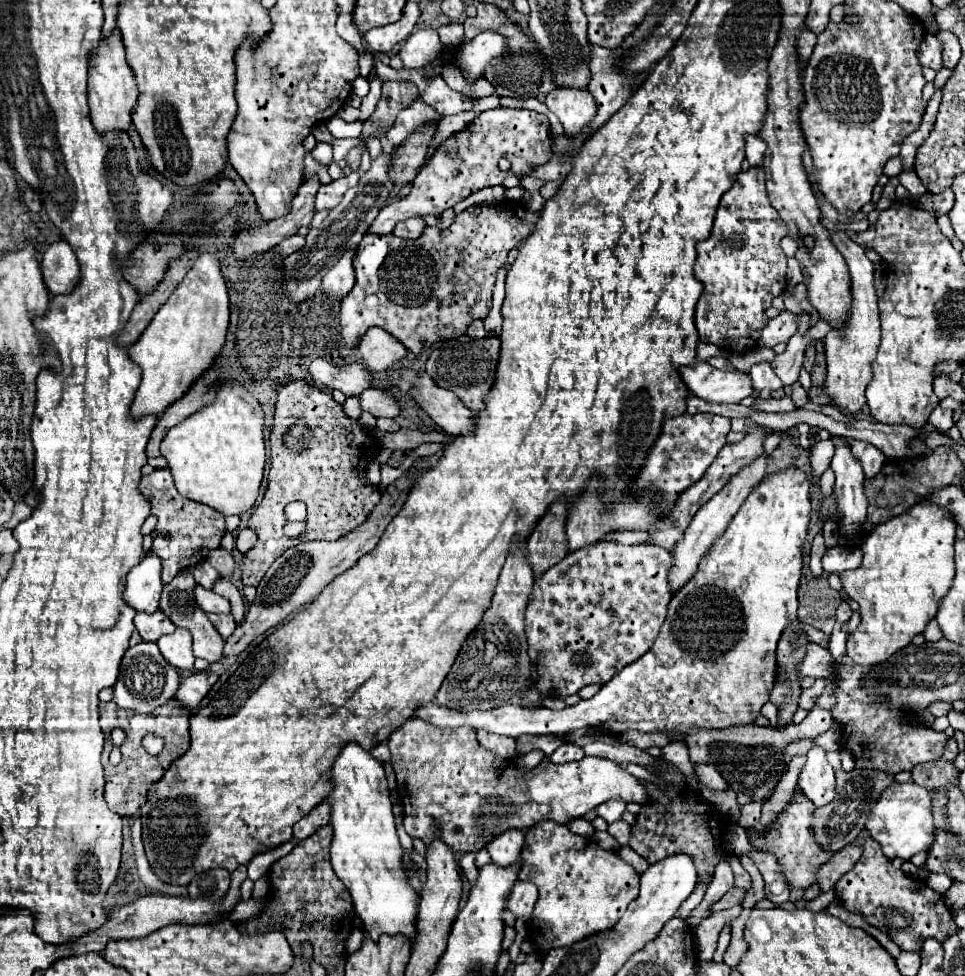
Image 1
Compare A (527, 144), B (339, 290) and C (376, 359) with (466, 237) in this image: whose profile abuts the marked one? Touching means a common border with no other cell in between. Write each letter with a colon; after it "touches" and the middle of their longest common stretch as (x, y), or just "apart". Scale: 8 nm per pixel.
A: touches (379, 233)
B: touches (354, 272)
C: touches (388, 332)

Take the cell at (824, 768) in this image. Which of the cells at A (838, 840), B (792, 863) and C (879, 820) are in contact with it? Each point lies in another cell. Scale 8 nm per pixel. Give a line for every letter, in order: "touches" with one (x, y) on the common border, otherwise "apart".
A: touches (835, 792)
B: touches (809, 799)
C: apart

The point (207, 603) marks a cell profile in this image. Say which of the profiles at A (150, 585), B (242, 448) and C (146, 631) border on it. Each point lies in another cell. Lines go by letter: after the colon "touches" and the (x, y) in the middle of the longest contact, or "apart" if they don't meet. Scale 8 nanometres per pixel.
A: apart
B: apart
C: apart

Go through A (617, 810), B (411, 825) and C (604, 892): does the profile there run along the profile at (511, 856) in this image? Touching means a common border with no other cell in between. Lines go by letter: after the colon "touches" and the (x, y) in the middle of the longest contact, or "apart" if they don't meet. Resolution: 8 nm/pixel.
A: apart
B: touches (504, 832)
C: touches (522, 847)

